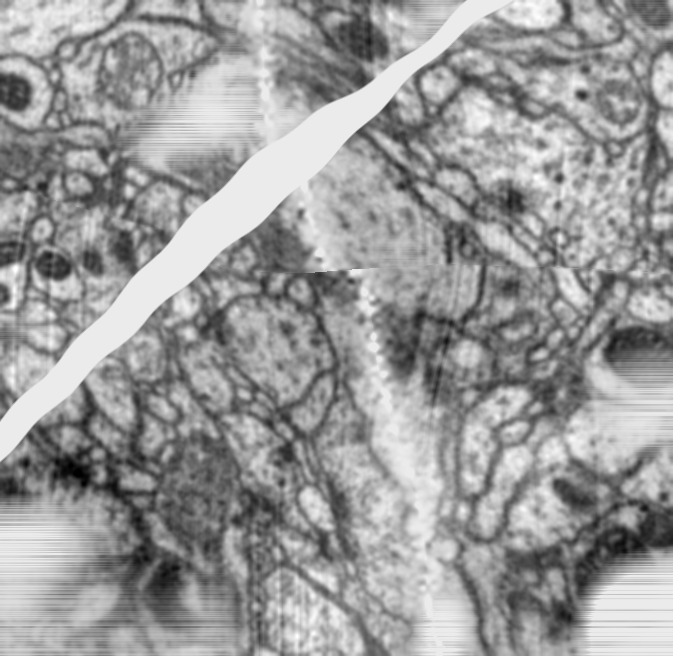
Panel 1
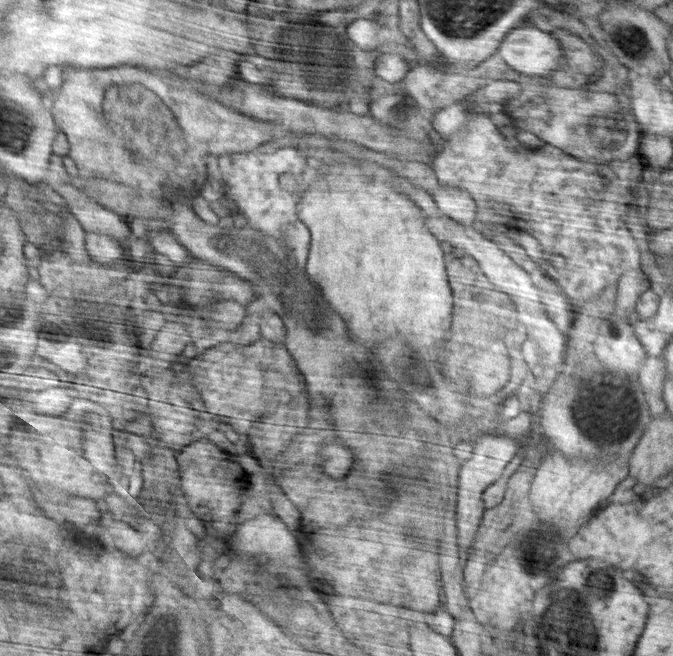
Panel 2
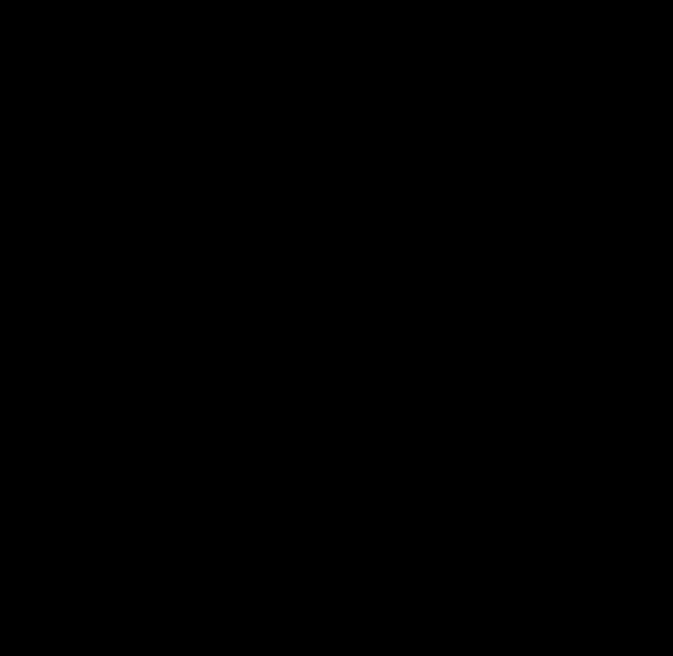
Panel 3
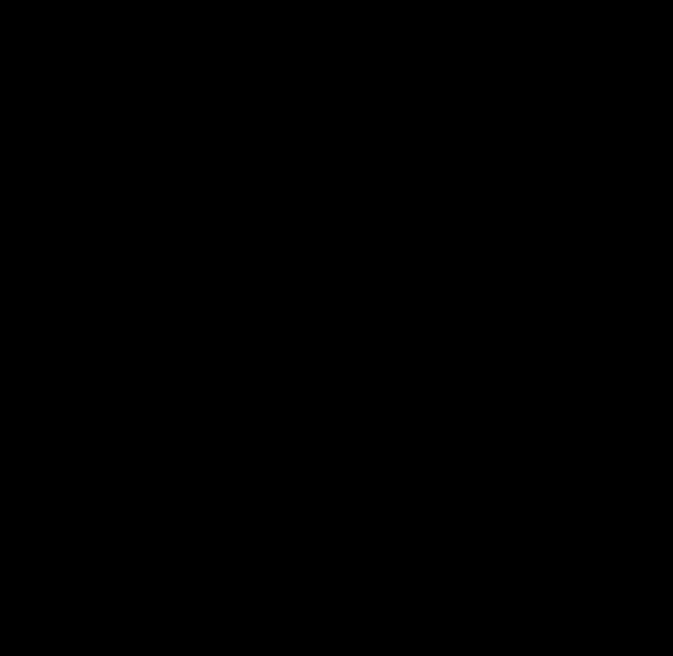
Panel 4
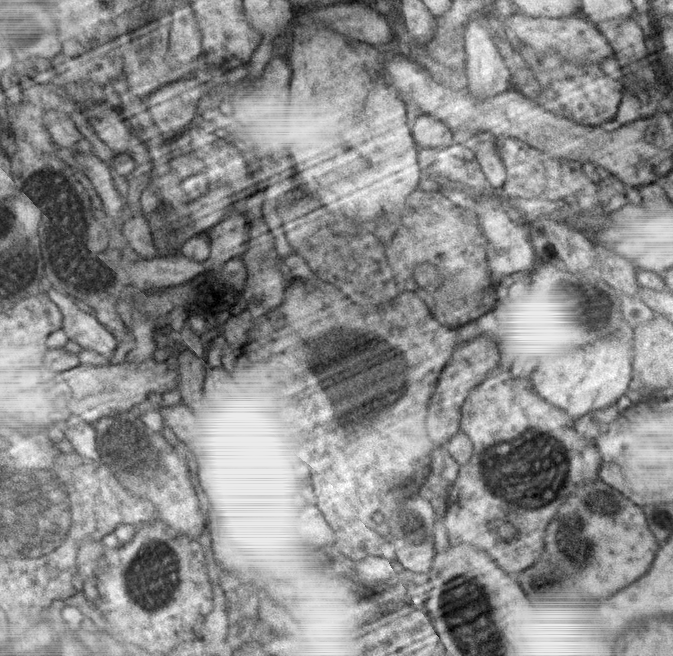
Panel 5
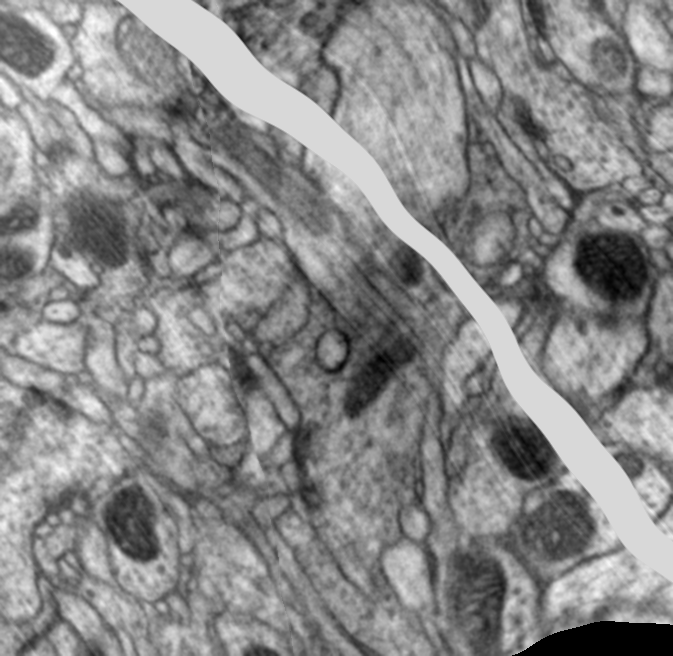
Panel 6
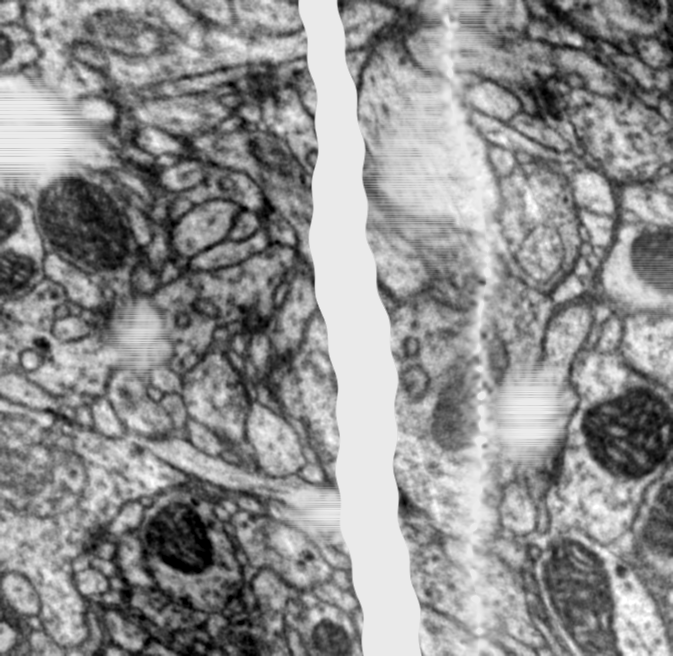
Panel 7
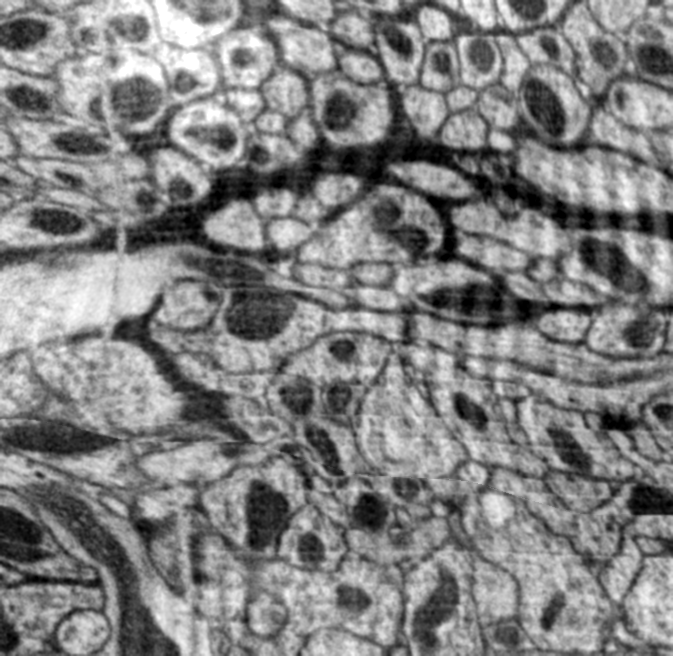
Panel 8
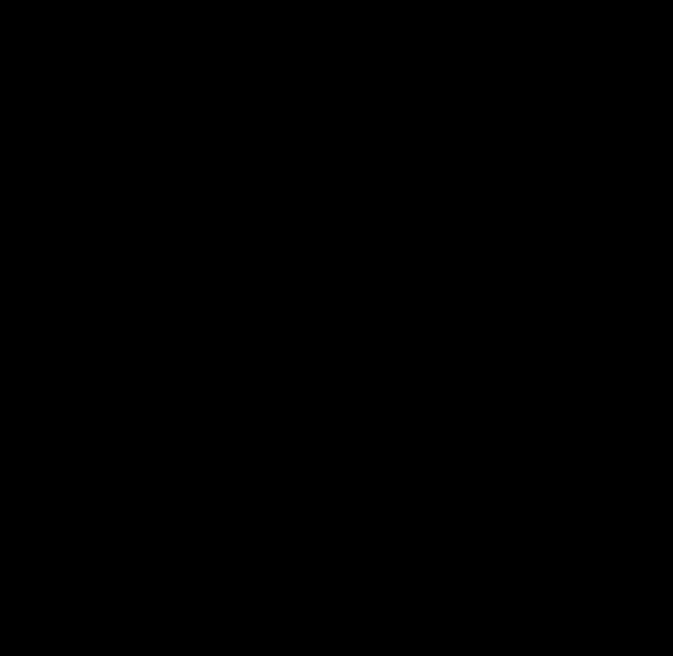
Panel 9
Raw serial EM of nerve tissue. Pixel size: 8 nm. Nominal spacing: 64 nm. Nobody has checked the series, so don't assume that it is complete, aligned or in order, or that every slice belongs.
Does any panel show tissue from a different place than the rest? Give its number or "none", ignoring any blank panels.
8

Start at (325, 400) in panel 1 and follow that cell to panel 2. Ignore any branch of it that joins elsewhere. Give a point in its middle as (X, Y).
(271, 437)

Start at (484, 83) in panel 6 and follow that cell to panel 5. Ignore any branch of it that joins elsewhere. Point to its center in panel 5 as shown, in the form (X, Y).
(428, 133)

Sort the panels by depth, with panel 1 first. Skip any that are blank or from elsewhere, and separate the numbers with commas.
1, 2, 6, 7, 5

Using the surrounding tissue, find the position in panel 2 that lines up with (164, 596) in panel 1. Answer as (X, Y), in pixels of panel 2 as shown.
(162, 650)

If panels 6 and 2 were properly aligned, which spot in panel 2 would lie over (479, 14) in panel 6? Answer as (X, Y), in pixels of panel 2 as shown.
(436, 145)

